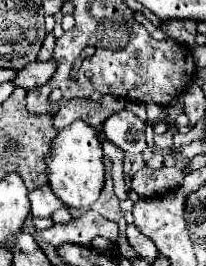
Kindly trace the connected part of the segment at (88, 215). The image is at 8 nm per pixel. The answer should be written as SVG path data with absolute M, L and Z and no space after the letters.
M86 210L80 218L74 218L70 224L54 224L52 228L42 230L40 236L52 246L62 246L68 242L68 244L80 244L84 248L90 246L94 236L104 236L112 242L118 240L116 222L104 218L94 210Z

